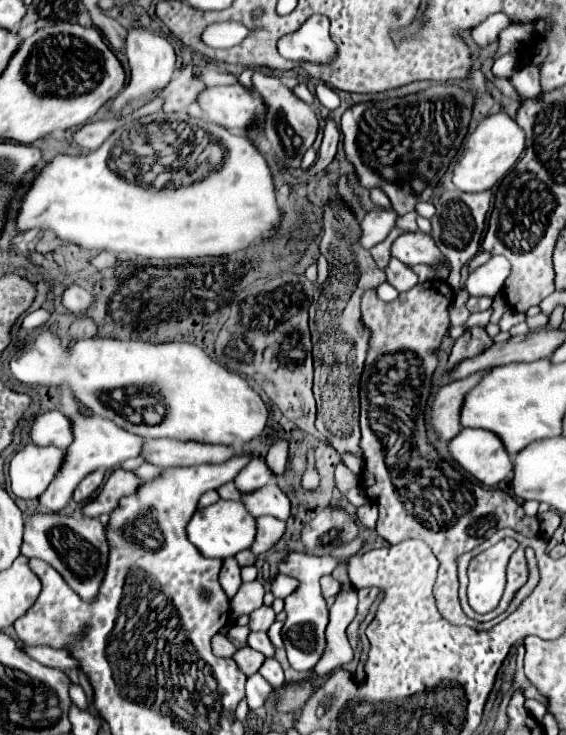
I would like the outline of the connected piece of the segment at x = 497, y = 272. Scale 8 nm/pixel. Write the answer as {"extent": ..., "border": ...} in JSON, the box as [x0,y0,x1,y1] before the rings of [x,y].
{"extent":[466,256,510,298],"border":[[[492,256],[486,264],[476,268],[468,280],[466,280],[466,290],[470,296],[488,296],[494,298],[502,286],[504,280],[510,274],[510,264],[508,258],[504,256]]]}

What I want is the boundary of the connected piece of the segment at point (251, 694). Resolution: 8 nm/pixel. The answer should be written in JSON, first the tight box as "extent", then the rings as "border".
{"extent":[246,674,274,710],"border":[[[260,674],[250,676],[246,682],[246,698],[248,698],[250,710],[258,710],[260,706],[264,706],[266,700],[272,696],[272,692],[274,688]]]}

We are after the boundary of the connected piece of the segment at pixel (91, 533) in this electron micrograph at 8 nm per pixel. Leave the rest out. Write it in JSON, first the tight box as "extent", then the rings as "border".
{"extent":[22,514,108,602],"border":[[[32,514],[24,532],[22,554],[28,558],[40,558],[56,568],[66,584],[84,600],[92,602],[98,596],[100,584],[104,582],[104,572],[108,564],[108,540],[106,530],[98,518],[88,516],[52,516],[52,514]]]}

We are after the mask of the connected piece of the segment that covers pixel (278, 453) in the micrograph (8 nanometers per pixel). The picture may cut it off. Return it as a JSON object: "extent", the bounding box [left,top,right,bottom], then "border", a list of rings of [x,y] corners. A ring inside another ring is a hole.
{"extent":[266,440,288,478],"border":[[[276,440],[270,446],[270,452],[266,456],[266,464],[272,470],[272,474],[278,478],[286,472],[286,458],[288,458],[288,444],[286,440]]]}

